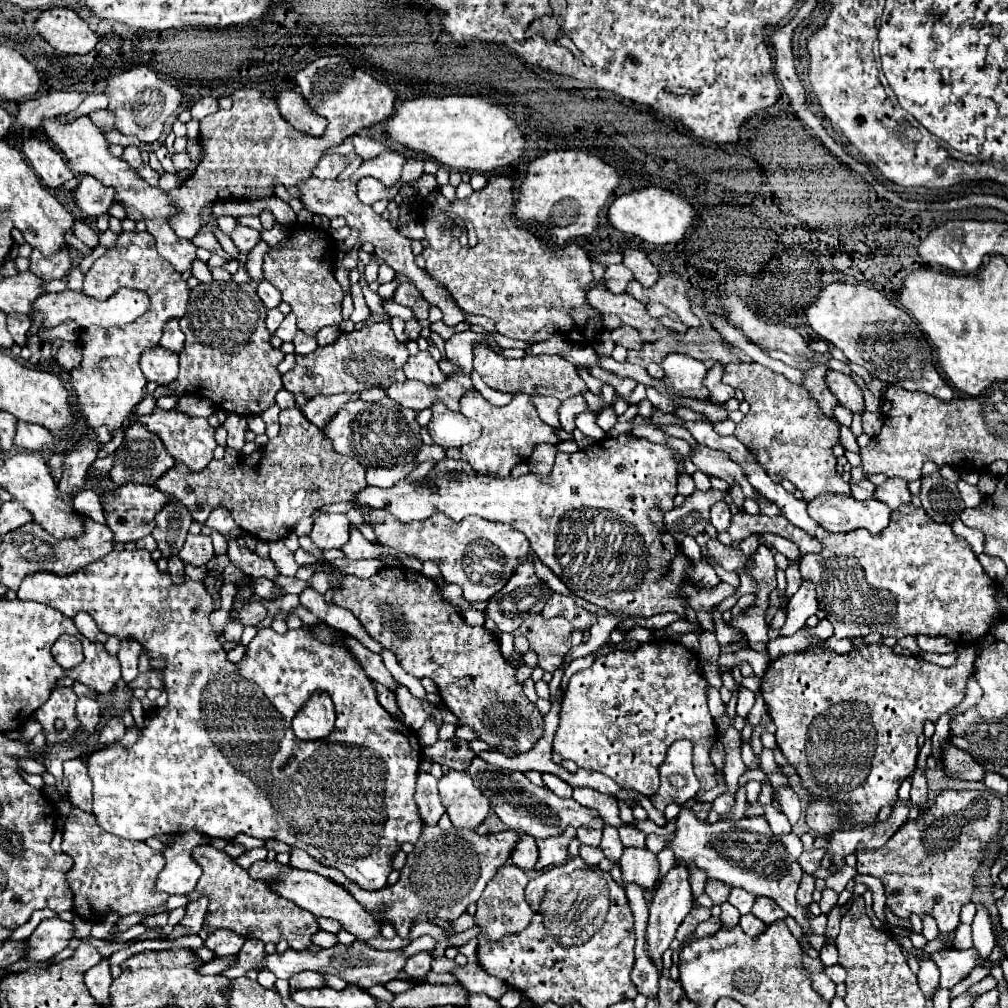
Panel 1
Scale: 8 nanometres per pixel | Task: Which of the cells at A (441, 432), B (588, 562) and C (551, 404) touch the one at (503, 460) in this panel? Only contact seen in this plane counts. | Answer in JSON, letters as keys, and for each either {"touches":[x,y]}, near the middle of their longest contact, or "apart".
{"A":{"touches":[474,420]},"B":{"touches":[491,474]},"C":{"touches":[538,414]}}

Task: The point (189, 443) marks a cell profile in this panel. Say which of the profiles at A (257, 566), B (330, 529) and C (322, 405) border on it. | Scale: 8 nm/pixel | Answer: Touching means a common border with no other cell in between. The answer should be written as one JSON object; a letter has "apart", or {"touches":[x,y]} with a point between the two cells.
{"A":"apart","B":"apart","C":"apart"}

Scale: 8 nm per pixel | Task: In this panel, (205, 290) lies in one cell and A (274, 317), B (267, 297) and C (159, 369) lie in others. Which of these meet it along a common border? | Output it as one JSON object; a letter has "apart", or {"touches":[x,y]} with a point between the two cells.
{"A":{"touches":[265,323]},"B":{"touches":[260,299]},"C":{"touches":[177,371]}}

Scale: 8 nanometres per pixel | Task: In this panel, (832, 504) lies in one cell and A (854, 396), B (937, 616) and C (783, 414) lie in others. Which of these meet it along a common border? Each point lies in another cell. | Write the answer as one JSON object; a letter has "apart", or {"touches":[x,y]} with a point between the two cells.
{"A":"apart","B":{"touches":[849,530]},"C":{"touches":[829,493]}}

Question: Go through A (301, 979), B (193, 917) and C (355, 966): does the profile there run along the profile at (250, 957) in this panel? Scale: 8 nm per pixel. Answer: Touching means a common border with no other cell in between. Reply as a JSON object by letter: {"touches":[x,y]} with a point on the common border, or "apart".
{"A":"apart","B":"apart","C":{"touches":[260,961]}}

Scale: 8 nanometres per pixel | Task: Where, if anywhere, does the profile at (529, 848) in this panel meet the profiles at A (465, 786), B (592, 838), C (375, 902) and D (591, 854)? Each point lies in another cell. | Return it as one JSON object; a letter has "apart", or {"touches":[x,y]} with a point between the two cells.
{"A":"apart","B":"apart","C":{"touches":[513,846]},"D":"apart"}

